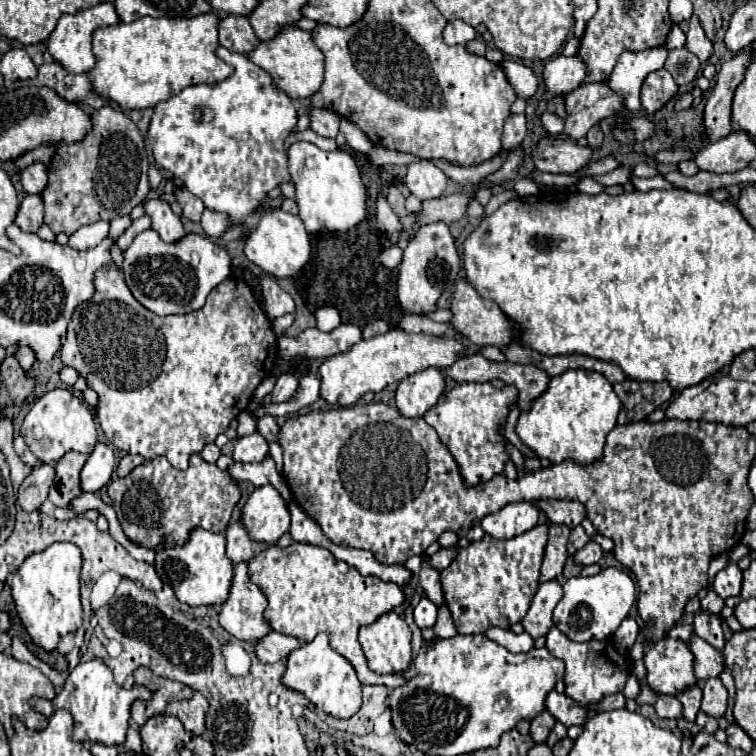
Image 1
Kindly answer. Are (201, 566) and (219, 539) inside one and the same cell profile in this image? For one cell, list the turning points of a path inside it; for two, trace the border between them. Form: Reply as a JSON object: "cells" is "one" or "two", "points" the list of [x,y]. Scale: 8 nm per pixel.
{"cells":"one","points":[[212,551]]}

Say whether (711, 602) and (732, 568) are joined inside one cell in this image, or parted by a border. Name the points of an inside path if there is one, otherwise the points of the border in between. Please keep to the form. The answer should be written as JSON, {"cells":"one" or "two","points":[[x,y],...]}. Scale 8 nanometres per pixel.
{"cells":"two","points":[[711,582],[713,590],[715,590],[715,592],[722,599],[725,599]]}

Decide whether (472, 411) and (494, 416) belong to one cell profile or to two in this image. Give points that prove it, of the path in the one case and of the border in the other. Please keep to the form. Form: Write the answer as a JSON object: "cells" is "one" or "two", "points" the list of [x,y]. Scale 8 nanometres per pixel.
{"cells":"one","points":[[483,407]]}

